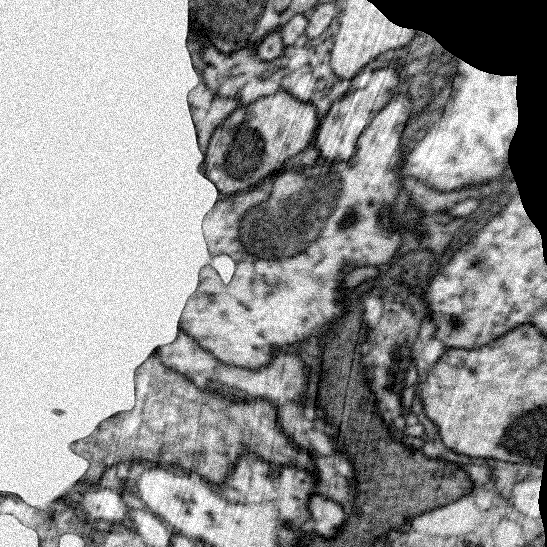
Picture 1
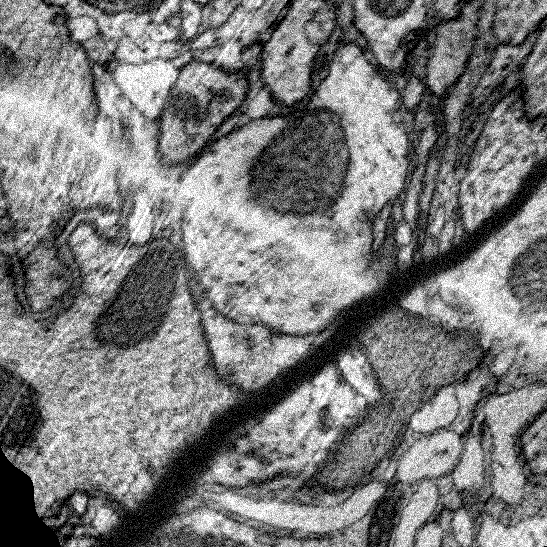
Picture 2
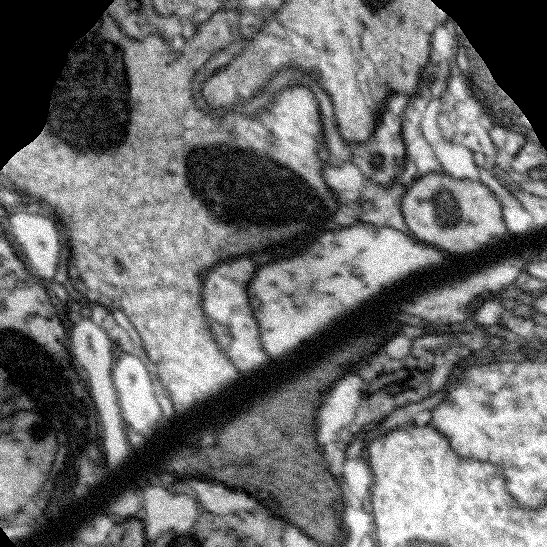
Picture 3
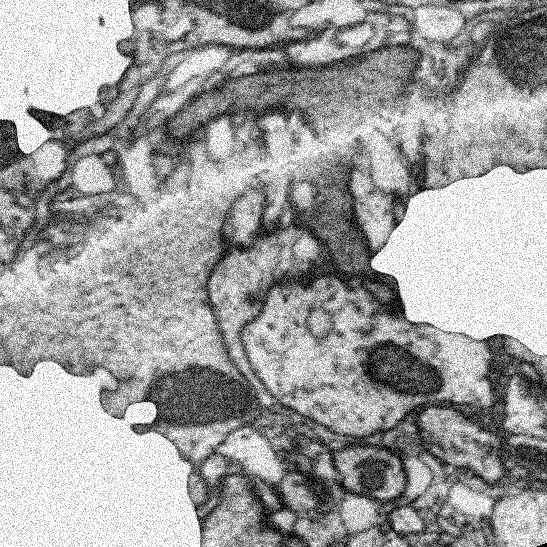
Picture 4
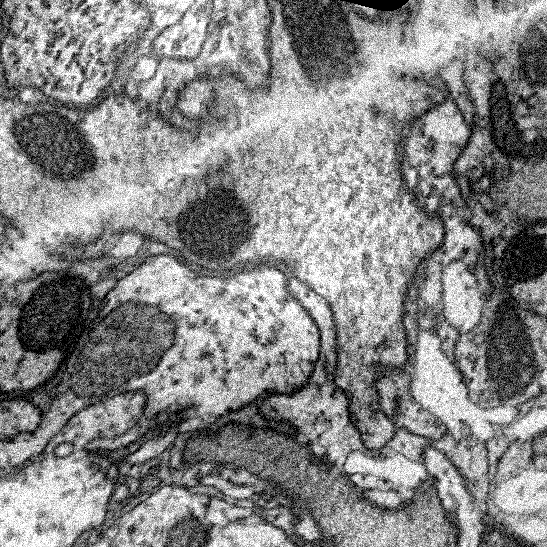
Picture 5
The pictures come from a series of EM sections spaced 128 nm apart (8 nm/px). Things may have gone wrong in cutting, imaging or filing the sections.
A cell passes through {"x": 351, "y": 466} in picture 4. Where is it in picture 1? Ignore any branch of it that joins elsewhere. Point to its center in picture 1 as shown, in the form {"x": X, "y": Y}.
{"x": 248, "y": 147}

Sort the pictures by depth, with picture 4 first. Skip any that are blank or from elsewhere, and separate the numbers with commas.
4, 2, 3, 1, 5

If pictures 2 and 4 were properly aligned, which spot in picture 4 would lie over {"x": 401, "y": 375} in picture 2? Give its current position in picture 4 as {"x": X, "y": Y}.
{"x": 349, "y": 89}

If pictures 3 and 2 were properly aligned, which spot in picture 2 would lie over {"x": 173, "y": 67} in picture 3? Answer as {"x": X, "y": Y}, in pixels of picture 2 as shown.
{"x": 15, "y": 330}

